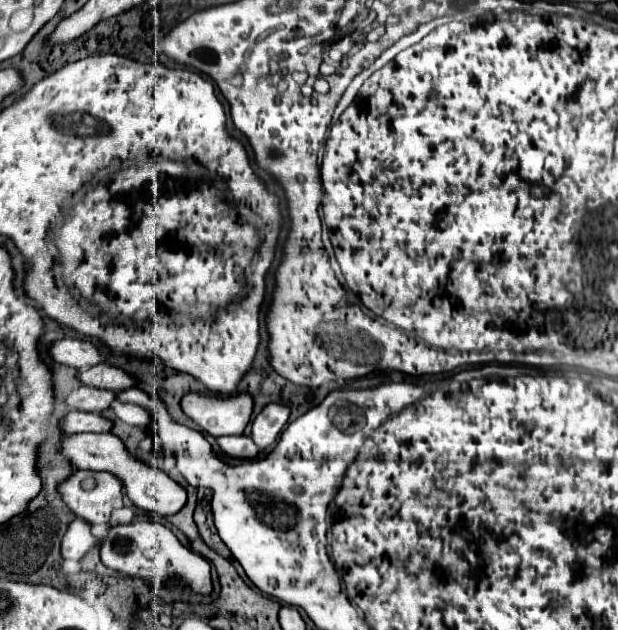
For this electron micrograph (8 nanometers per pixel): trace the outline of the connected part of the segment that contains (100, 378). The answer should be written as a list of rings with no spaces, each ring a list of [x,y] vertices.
[[[98,364],[98,366],[92,366],[88,370],[80,370],[78,378],[86,386],[106,388],[112,392],[122,392],[122,390],[134,388],[138,384],[138,380],[132,374],[126,374],[124,370],[108,366],[108,364]]]

